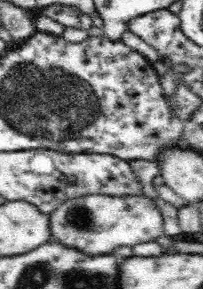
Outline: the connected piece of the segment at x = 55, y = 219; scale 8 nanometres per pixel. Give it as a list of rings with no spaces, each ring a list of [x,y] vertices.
[[[83,194],[75,199],[65,200],[50,213],[53,241],[75,247],[92,255],[111,254],[123,246],[155,242],[165,235],[163,215],[159,205],[141,194]]]

